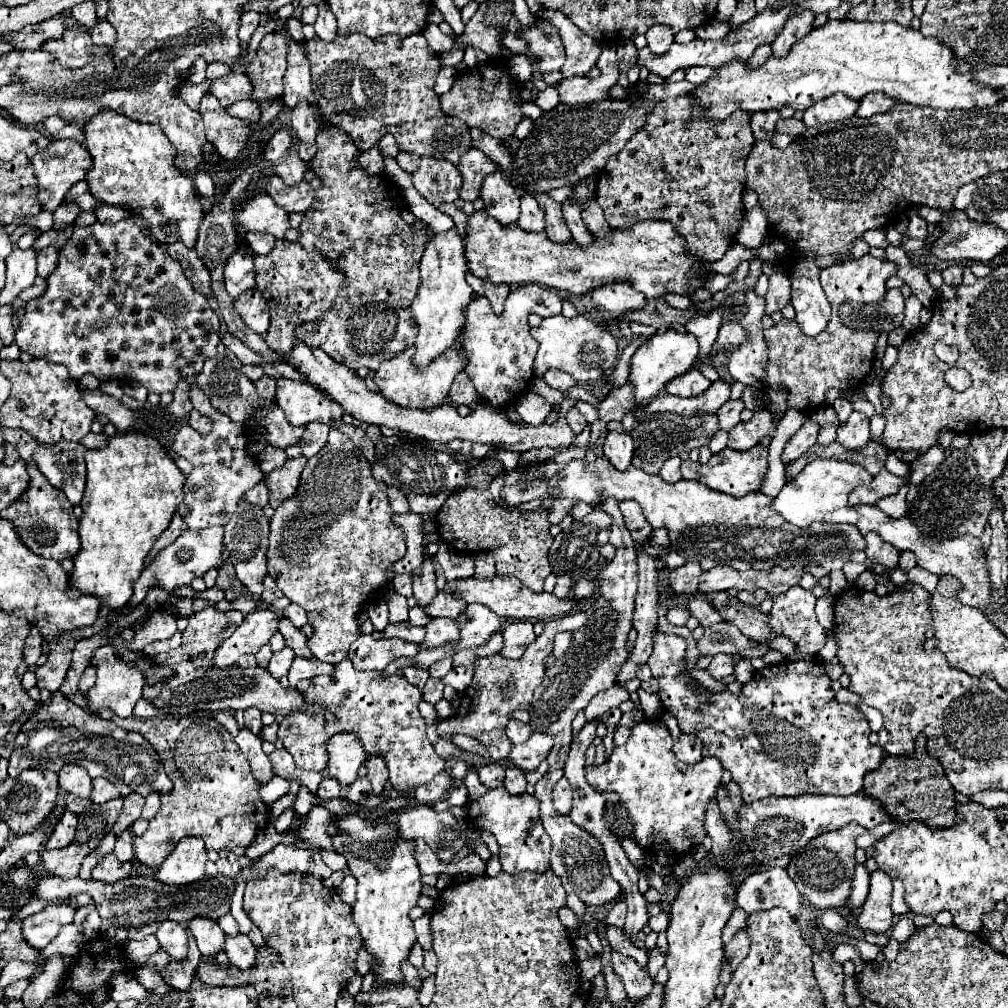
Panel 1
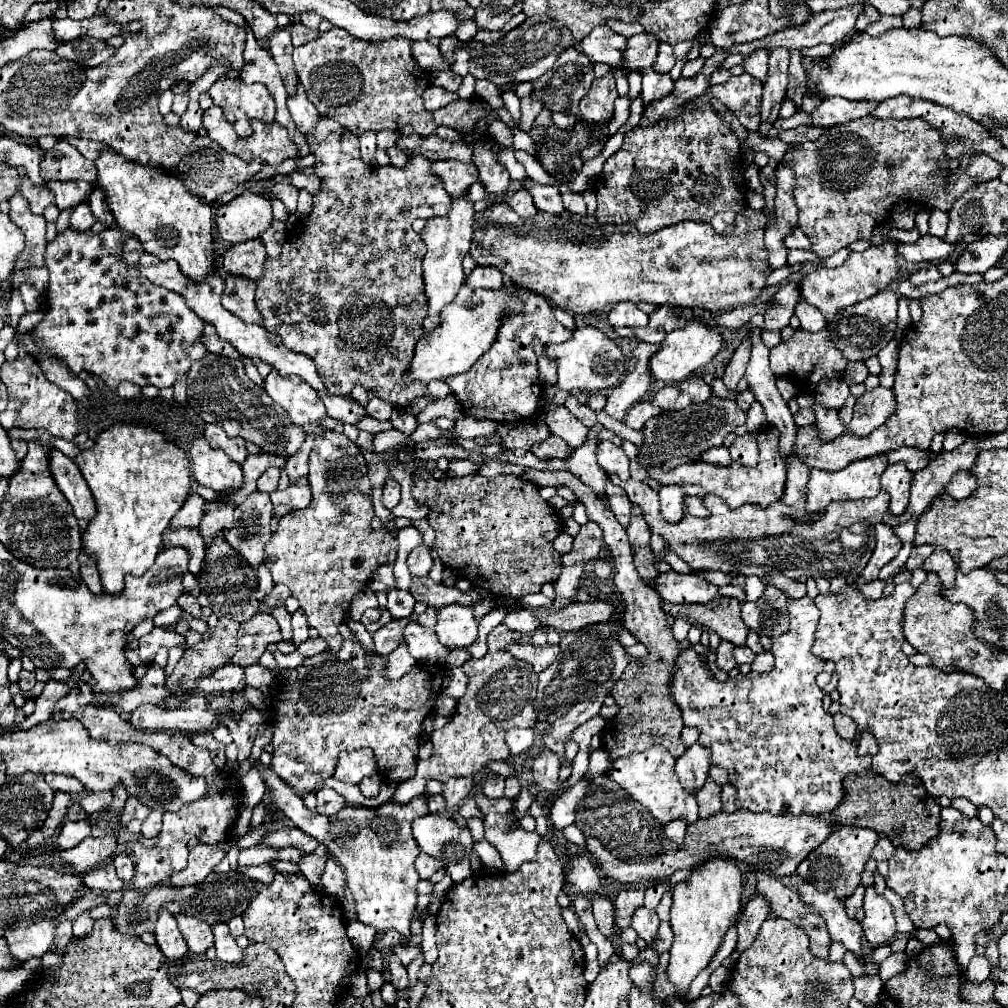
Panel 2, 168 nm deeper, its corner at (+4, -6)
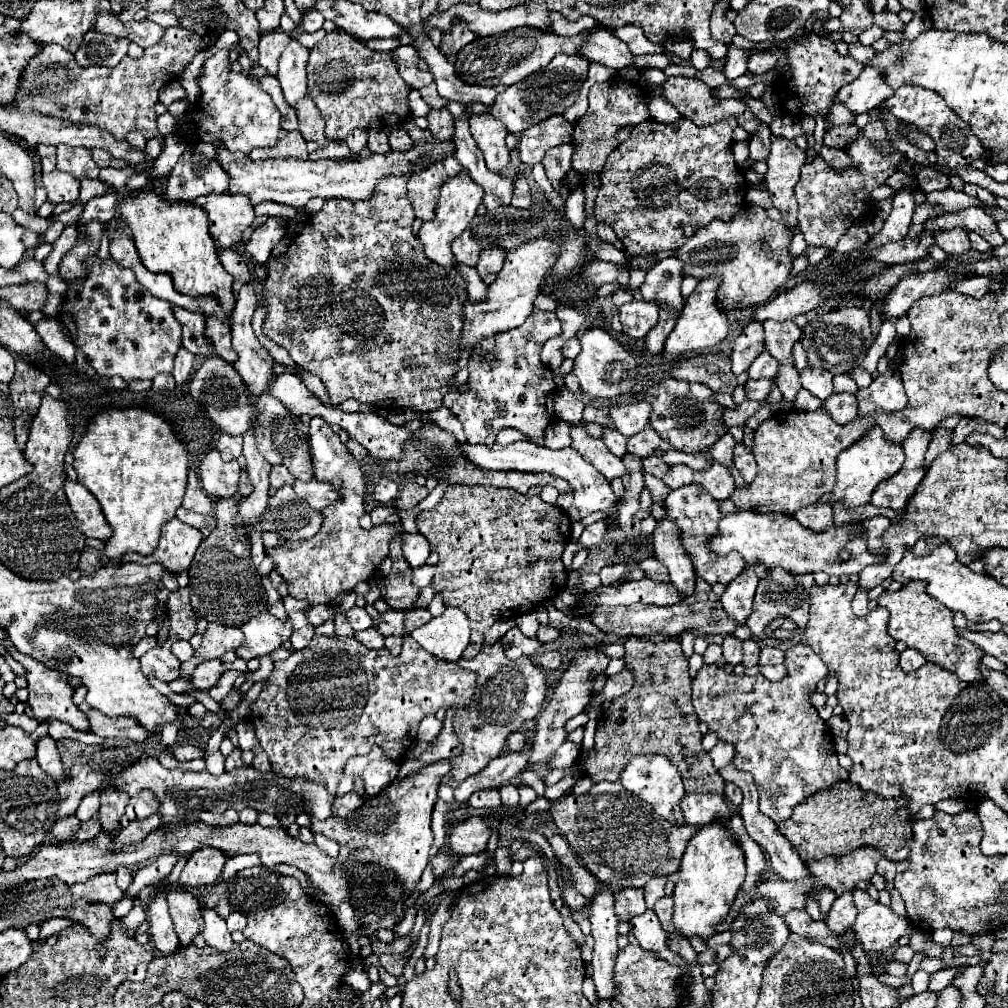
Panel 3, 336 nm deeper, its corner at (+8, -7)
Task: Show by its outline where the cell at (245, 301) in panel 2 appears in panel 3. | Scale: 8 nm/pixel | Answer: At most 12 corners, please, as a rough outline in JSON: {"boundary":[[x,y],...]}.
{"boundary":[[221,250],[219,260],[233,276],[233,294],[251,280],[247,260],[237,250]]}

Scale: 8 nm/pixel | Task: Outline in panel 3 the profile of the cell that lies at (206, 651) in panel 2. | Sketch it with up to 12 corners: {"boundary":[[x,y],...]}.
{"boundary":[[211,622],[199,650],[179,668],[189,678],[197,664],[243,644],[237,626]]}

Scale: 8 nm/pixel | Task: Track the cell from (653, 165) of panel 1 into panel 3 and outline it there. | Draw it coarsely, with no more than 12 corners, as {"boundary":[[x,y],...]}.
{"boundary":[[731,116],[647,120],[601,170],[627,256],[743,208]]}

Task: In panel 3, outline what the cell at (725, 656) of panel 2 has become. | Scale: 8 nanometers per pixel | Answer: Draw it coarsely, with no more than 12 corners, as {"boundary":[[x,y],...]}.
{"boundary":[[725,636],[723,658],[735,666],[743,660],[741,640]]}

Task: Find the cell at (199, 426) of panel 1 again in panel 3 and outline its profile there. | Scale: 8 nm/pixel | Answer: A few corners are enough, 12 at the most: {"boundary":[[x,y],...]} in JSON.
{"boundary":[[221,432],[217,452],[225,462],[241,456],[241,436]]}

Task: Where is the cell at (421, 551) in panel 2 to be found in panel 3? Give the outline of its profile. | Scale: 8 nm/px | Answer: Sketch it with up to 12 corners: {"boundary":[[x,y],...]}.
{"boundary":[[403,534],[403,556],[411,568],[427,562],[431,550],[421,534]]}

